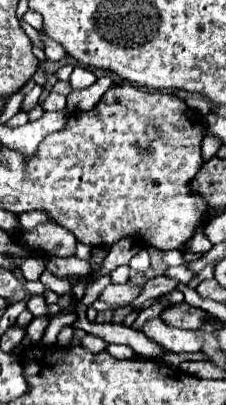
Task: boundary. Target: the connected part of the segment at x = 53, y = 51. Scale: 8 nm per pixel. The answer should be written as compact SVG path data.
M41 34L41 40L45 42L45 54L47 54L47 58L49 58L49 60L57 62L57 60L63 60L63 58L67 56L65 48L63 48L59 42L51 40L51 38L49 38L49 36L45 36L45 34Z

